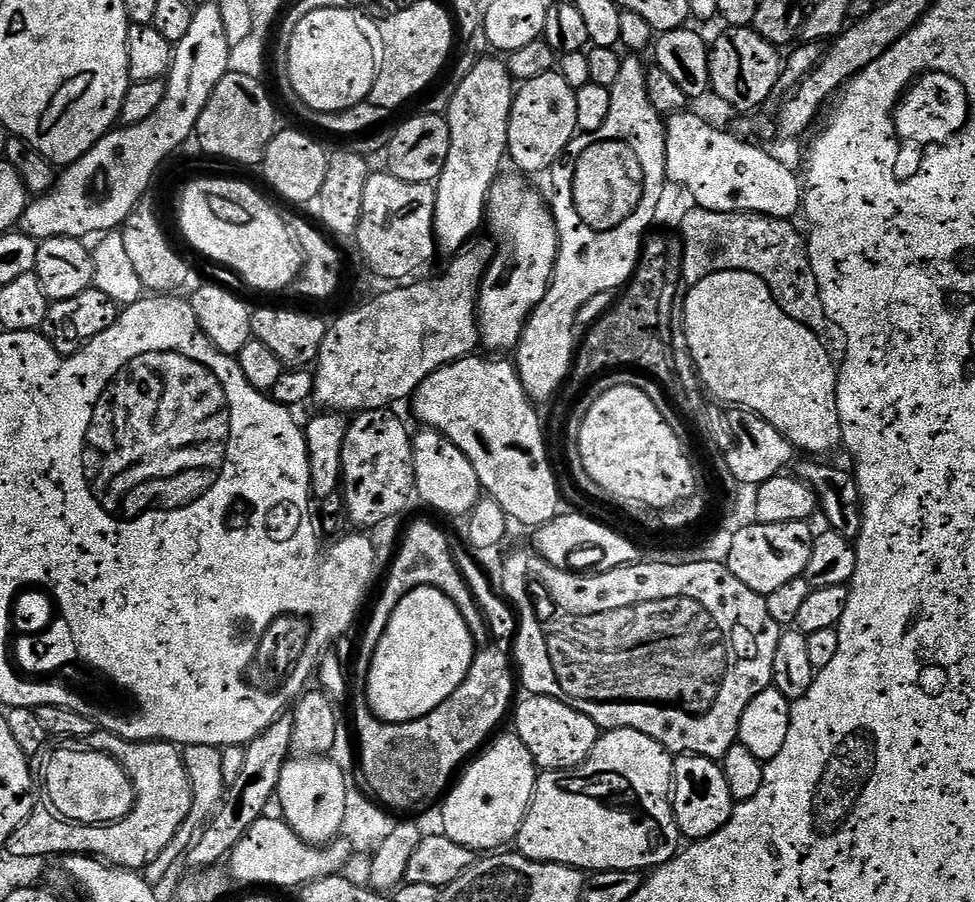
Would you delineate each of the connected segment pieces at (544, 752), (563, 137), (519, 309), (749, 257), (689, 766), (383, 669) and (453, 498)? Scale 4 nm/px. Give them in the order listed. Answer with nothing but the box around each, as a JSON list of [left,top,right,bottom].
[[514,696,602,770],[508,70,577,173],[478,175,560,349],[678,208,831,334],[672,755,732,842],[366,586,478,723],[412,430,482,517]]

